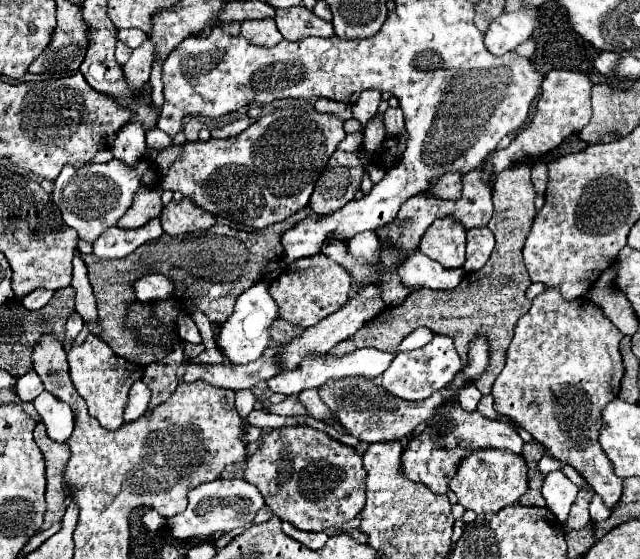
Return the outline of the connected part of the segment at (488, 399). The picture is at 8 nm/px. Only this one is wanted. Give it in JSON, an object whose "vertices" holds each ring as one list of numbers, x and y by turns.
{"vertices":[[489,394,489,396,483,396,481,398,481,402,479,402,479,406,477,406,477,410,487,418,499,418,499,414,497,414,497,410,493,408,493,396]]}

